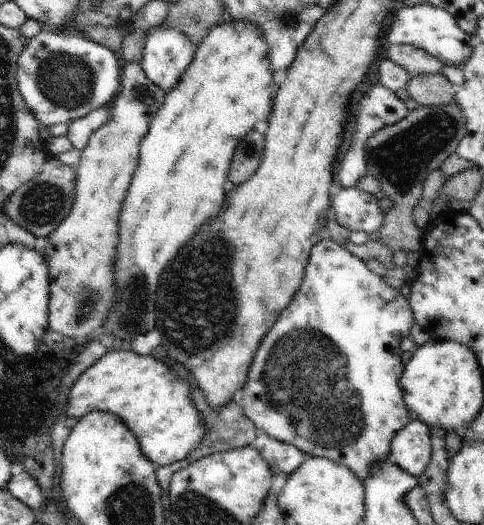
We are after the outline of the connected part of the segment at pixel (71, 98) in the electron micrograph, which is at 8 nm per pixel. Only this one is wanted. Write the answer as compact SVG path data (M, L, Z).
M41 30L36 36L27 41L17 61L18 91L24 101L44 126L76 121L88 115L99 107L108 105L120 89L120 70L123 61L119 54L104 47L98 42L84 39L74 31L50 32Z

